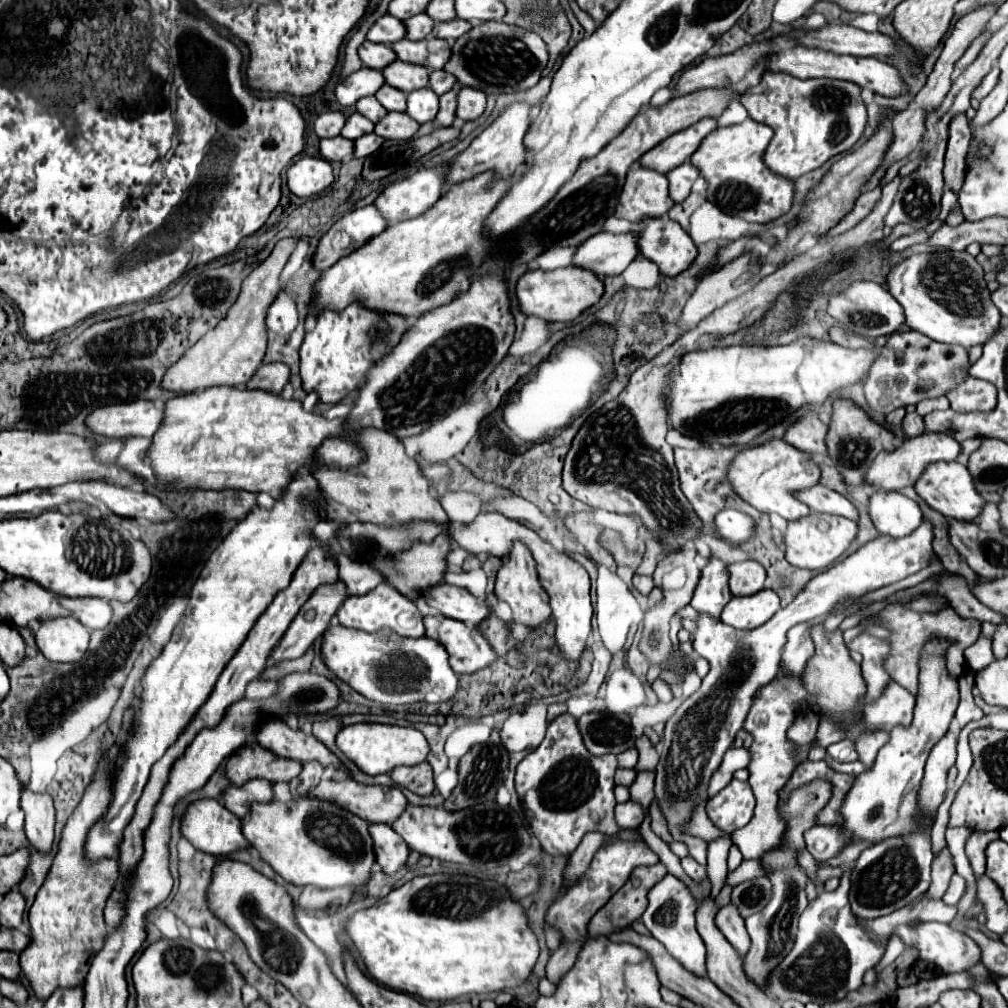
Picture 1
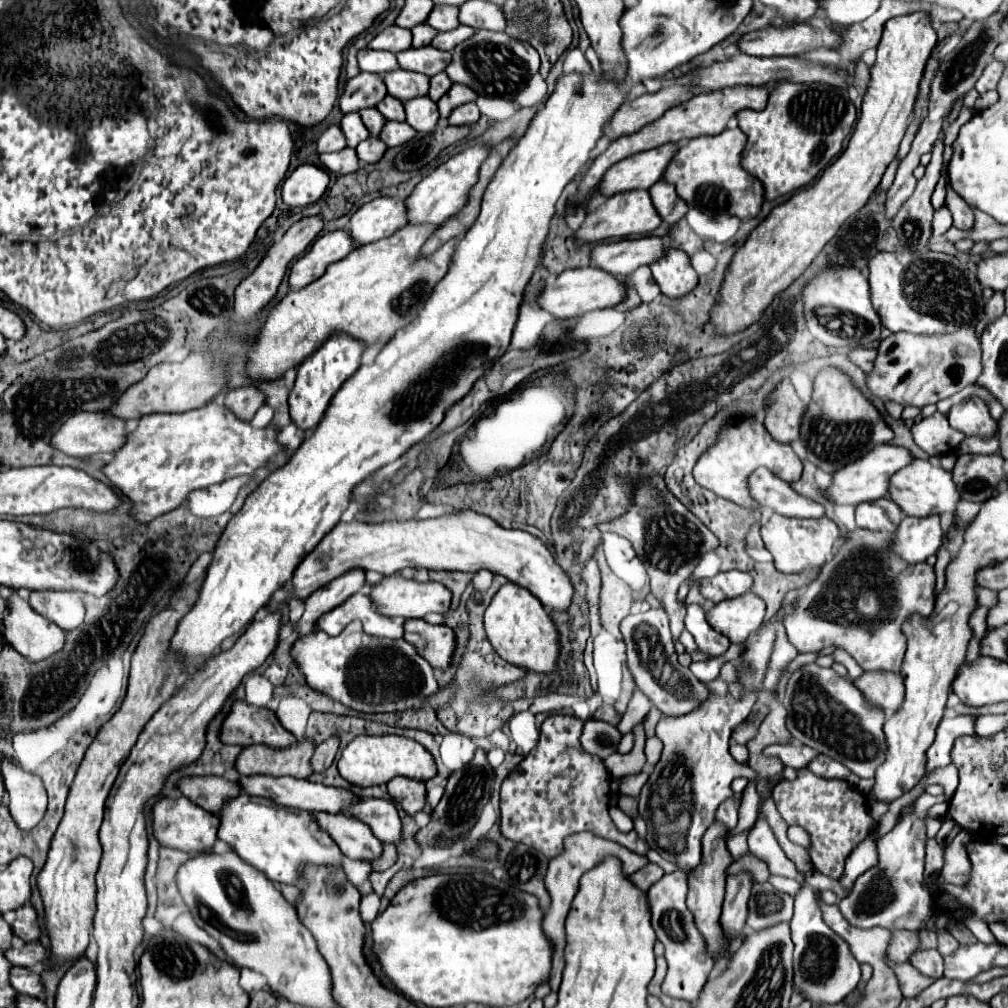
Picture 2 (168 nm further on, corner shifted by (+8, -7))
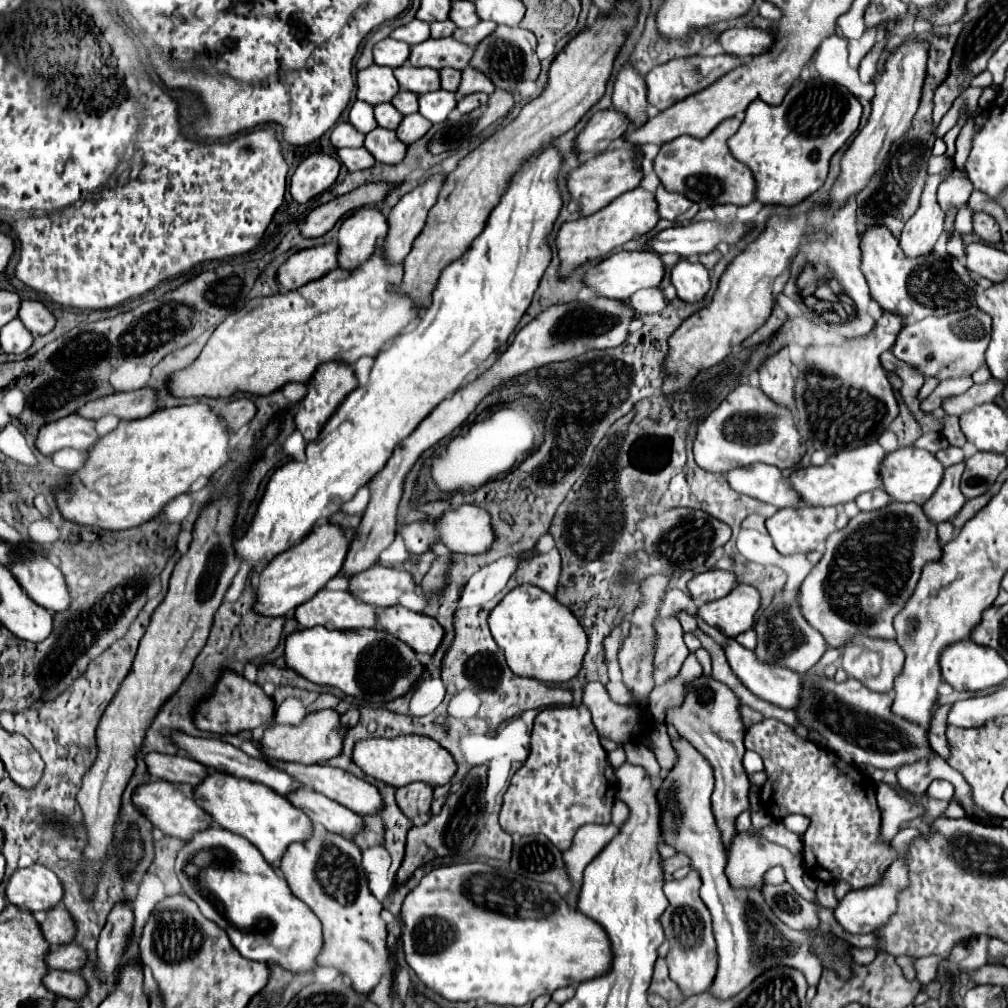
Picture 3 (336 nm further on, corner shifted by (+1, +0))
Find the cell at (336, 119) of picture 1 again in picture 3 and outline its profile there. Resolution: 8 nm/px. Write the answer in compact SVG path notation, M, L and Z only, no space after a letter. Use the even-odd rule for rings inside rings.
M338 123L330 133L330 141L336 149L340 149L340 147L362 147L364 135L358 133L350 123Z

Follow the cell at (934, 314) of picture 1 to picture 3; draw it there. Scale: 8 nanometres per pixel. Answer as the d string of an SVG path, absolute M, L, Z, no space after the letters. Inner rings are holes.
M884 227L866 229L862 235L862 273L880 307L886 313L900 315L906 321L944 317L956 311L958 301L974 305L976 281L960 259L952 255L942 257L936 251L920 257L906 257L898 245L898 239Z

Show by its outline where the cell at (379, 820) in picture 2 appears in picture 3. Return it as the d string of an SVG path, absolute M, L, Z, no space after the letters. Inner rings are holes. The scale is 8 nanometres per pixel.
M272 763L272 765L278 769L284 769L292 777L298 777L298 781L304 781L304 787L310 787L310 789L338 801L340 805L352 809L358 815L364 815L364 817L366 815L380 815L384 811L384 799L382 799L380 791L372 783L358 779L358 777L354 777L342 769L328 767L328 765L306 765L304 767L304 765L296 765L296 763Z

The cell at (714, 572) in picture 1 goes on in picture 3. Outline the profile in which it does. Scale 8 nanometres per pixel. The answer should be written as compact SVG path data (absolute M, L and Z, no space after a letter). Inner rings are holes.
M728 639L724 651L726 651L726 659L728 659L732 671L738 675L738 679L744 683L744 687L748 687L754 695L758 695L760 699L766 699L778 707L784 707L784 709L796 707L796 697L800 693L800 679L802 679L800 675L796 675L794 671L790 671L778 663L760 661L756 657L756 653L742 647L736 639Z

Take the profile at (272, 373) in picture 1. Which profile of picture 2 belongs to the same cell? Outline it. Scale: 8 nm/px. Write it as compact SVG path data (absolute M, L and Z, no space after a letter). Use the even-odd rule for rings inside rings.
M253 386L231 390L225 396L225 406L243 422L249 422L255 416L255 412L263 406L263 402L263 394Z

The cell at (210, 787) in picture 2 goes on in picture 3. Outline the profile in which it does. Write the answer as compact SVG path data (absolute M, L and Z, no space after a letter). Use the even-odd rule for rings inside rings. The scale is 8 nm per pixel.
M148 753L146 765L154 779L170 783L188 783L192 787L198 787L210 775L204 765L200 765L190 757L180 757L180 755Z

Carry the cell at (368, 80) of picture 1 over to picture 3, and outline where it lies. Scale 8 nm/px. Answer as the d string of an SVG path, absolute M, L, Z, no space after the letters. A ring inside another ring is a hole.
M370 65L364 71L358 71L356 77L356 97L370 105L390 101L398 93L398 81L392 75L390 67Z

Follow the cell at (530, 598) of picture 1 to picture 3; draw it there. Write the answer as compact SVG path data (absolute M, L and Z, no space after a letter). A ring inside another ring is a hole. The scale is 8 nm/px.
M518 585L490 613L490 631L506 655L508 667L520 677L534 677L546 683L572 679L586 653L586 633L578 619L554 595L534 585Z

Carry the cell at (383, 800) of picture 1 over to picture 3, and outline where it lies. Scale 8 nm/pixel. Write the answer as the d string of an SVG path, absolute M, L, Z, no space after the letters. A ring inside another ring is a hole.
M172 733L172 739L174 743L182 749L182 751L188 751L192 759L200 761L202 765L206 765L208 769L212 771L220 771L220 773L228 773L232 777L238 777L238 779L248 779L248 781L254 781L254 783L262 783L270 789L274 789L278 795L288 795L288 793L294 793L298 789L302 789L304 785L300 781L296 781L294 777L290 777L286 771L280 771L272 765L268 765L266 761L262 759L254 759L254 757L248 757L242 749L230 745L230 743L222 743L220 739L202 739L202 737L188 737L184 733Z

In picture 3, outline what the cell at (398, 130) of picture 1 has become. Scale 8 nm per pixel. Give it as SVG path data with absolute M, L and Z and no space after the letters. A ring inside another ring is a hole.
M414 113L414 115L406 115L402 119L402 123L396 129L396 135L402 143L410 145L410 143L418 141L430 127L432 127L432 123L428 119L420 117L420 113Z

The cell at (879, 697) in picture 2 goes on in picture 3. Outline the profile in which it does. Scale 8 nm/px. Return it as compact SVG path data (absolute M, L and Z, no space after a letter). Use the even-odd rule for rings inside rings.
M858 637L842 649L842 667L850 677L862 681L872 691L890 693L894 689L894 679L904 669L904 651L894 641Z

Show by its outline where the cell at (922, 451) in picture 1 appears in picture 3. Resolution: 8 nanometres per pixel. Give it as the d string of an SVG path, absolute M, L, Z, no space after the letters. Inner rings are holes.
M864 445L860 449L850 449L844 453L836 453L828 457L828 461L822 467L806 467L806 469L796 469L790 475L790 485L800 493L802 501L808 505L838 505L838 503L848 503L854 501L860 493L864 491L874 491L882 487L882 477L880 477L880 465L886 457L886 451L878 445Z

